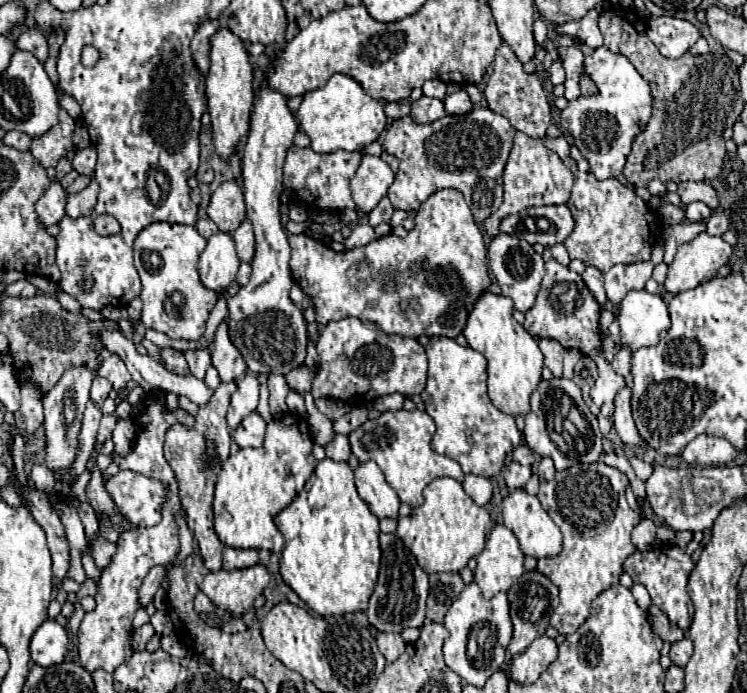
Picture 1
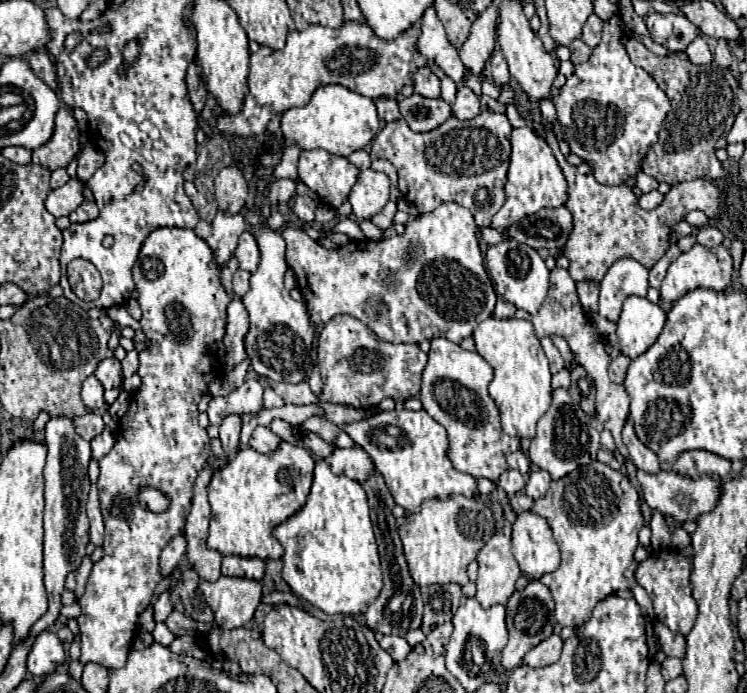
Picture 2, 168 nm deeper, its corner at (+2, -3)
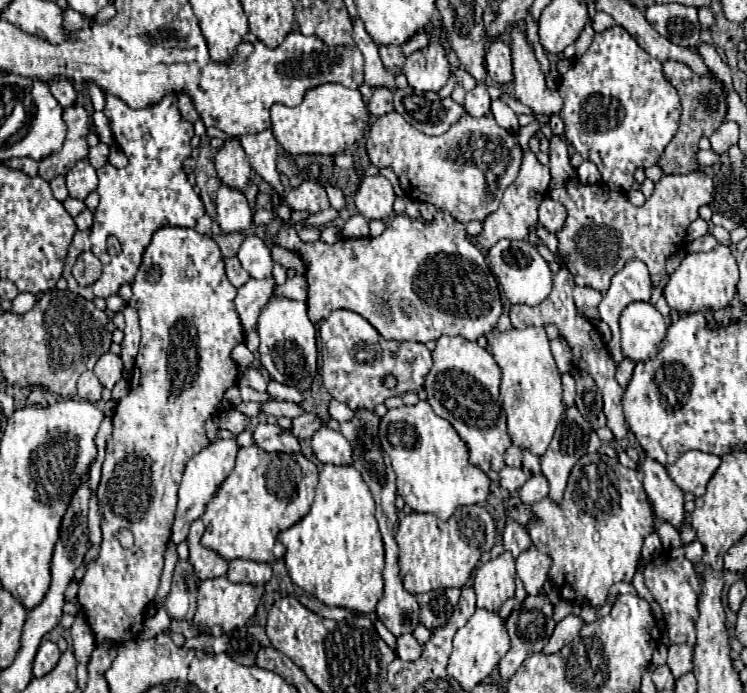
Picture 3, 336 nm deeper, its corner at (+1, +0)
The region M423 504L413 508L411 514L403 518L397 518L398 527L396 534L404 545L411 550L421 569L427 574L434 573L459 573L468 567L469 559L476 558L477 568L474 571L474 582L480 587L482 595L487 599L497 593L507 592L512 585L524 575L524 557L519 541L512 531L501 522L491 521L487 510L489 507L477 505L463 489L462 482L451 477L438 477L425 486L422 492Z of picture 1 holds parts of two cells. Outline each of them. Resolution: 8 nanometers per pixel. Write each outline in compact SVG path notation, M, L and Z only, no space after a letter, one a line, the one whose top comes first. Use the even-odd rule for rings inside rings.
M438 477L425 486L422 492L423 504L420 507L413 508L411 514L403 518L397 518L398 527L396 534L404 545L411 550L421 569L427 574L434 573L459 573L465 567L468 567L469 559L476 558L485 548L485 542L490 529L495 524L491 521L487 510L489 507L477 505L463 489L462 482L451 477Z
M501 522L488 533L485 548L476 556L474 582L487 599L507 592L524 575L524 557L519 541Z

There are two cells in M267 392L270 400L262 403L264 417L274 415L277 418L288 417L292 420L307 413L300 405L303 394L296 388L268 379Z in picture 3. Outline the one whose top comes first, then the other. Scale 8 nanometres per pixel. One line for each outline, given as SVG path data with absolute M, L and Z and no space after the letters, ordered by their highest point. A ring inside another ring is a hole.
M268 379L267 392L270 400L273 401L289 401L300 404L303 400L301 391L297 391L296 388L289 387L289 385L281 384L271 379Z
M268 400L262 404L264 417L274 415L277 418L288 417L288 419L292 420L307 413L304 411L302 405L296 404L295 402Z

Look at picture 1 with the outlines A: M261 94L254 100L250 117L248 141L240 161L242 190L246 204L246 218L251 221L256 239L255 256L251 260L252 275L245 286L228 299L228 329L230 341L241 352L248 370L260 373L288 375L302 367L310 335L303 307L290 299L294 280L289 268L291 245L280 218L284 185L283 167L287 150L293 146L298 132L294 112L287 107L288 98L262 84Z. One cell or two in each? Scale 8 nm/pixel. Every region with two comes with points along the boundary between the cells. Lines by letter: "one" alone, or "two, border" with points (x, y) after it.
A: one

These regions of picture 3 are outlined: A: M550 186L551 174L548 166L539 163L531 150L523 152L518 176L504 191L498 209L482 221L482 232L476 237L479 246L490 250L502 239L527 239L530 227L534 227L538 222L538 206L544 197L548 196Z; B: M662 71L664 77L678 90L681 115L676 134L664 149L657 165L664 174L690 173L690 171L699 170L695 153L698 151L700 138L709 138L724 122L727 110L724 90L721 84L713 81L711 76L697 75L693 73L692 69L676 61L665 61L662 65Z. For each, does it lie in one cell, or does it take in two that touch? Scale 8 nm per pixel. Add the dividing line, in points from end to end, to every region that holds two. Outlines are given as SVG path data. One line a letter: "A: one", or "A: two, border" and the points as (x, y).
A: one
B: one

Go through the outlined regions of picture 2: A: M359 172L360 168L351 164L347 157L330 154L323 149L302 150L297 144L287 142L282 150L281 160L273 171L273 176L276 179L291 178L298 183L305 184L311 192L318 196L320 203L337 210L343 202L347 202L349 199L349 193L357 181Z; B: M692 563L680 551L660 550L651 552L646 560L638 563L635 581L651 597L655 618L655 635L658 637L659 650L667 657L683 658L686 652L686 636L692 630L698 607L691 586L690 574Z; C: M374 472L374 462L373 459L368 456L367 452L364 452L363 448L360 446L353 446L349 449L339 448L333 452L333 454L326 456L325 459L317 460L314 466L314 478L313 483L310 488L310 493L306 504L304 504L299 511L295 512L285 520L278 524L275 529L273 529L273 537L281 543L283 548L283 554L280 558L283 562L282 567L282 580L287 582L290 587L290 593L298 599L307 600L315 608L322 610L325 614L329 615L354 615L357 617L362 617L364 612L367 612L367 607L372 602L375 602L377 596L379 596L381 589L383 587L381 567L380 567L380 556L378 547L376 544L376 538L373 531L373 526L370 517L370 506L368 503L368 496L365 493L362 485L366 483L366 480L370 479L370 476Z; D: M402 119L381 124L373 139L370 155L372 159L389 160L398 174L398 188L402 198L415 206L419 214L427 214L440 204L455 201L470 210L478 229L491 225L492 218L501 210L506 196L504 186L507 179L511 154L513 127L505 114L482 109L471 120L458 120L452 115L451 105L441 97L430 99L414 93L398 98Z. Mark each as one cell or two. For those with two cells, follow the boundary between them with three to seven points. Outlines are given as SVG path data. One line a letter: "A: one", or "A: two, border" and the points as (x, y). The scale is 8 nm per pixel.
A: two, border (301, 149), (297, 159), (297, 181)
B: two, border (655, 620), (661, 621), (670, 629), (681, 633), (685, 637)
C: two, border (323, 459), (335, 473), (346, 475), (362, 484)
D: two, border (451, 114), (436, 127), (427, 131), (414, 131), (401, 119)

